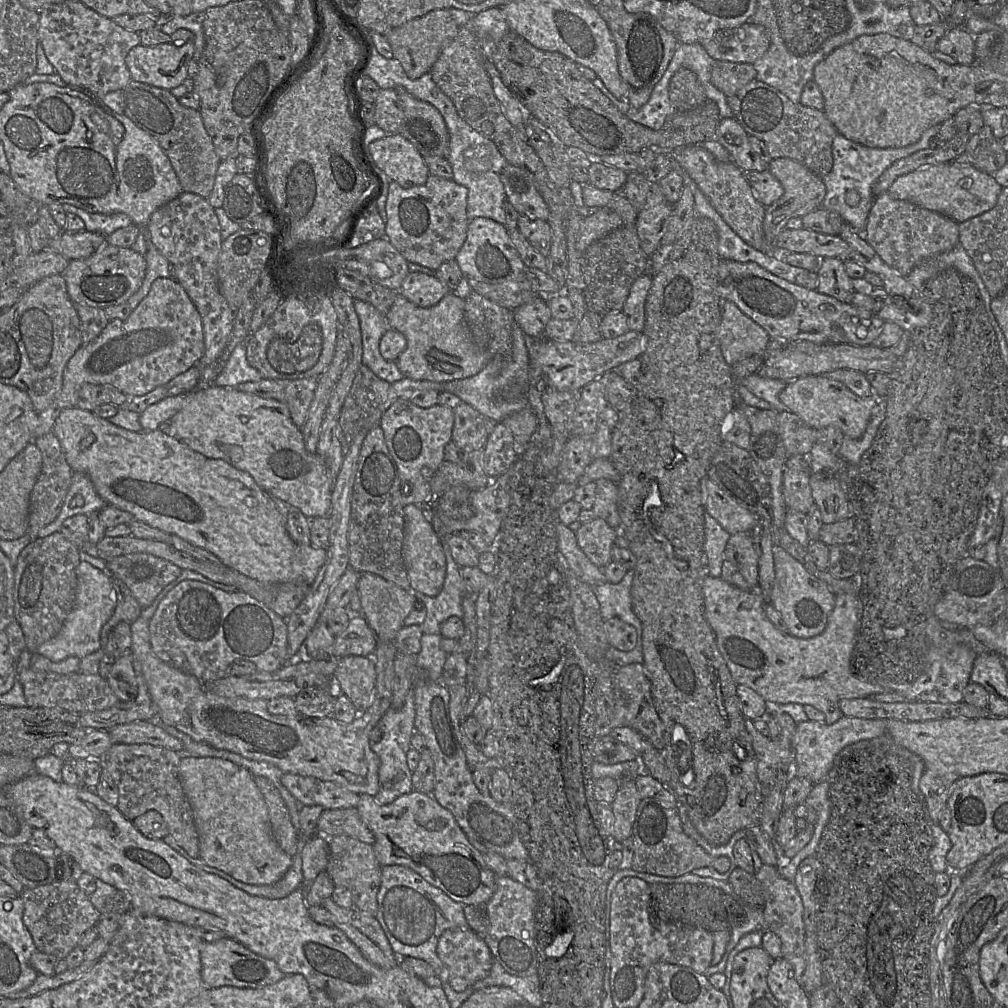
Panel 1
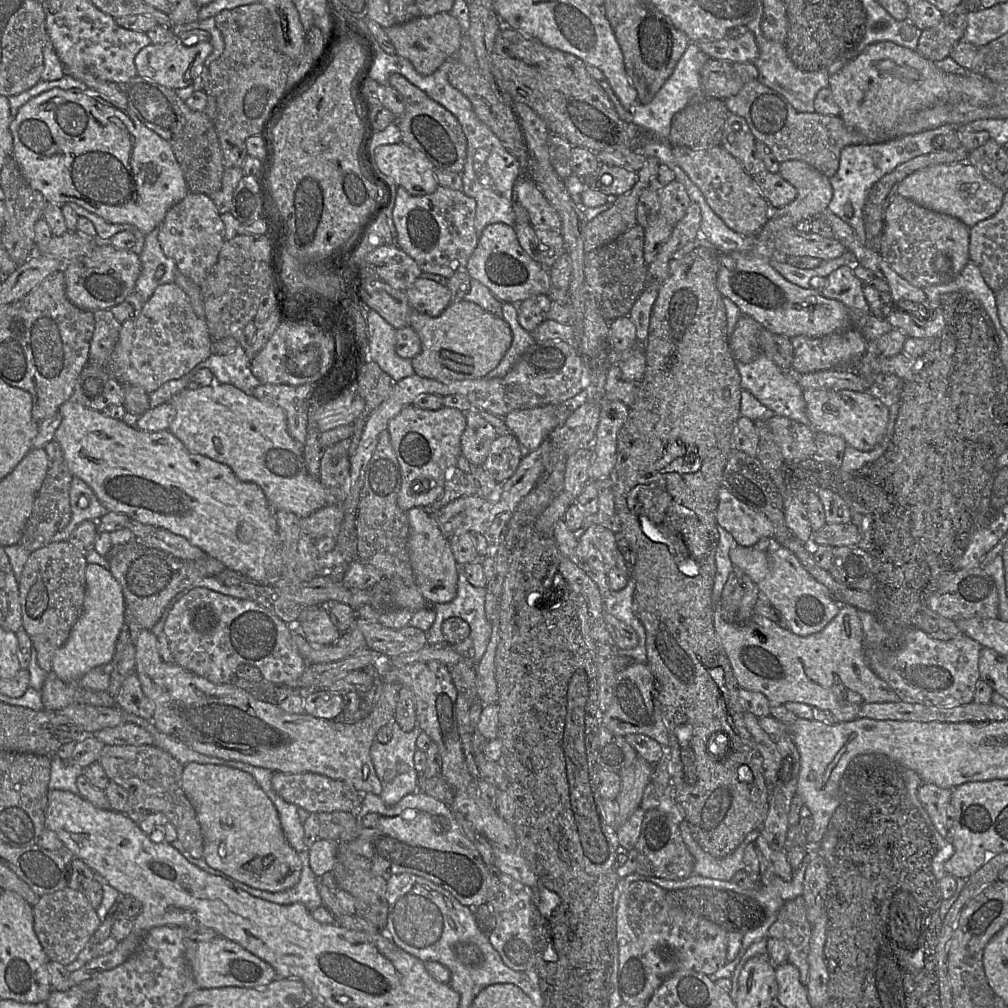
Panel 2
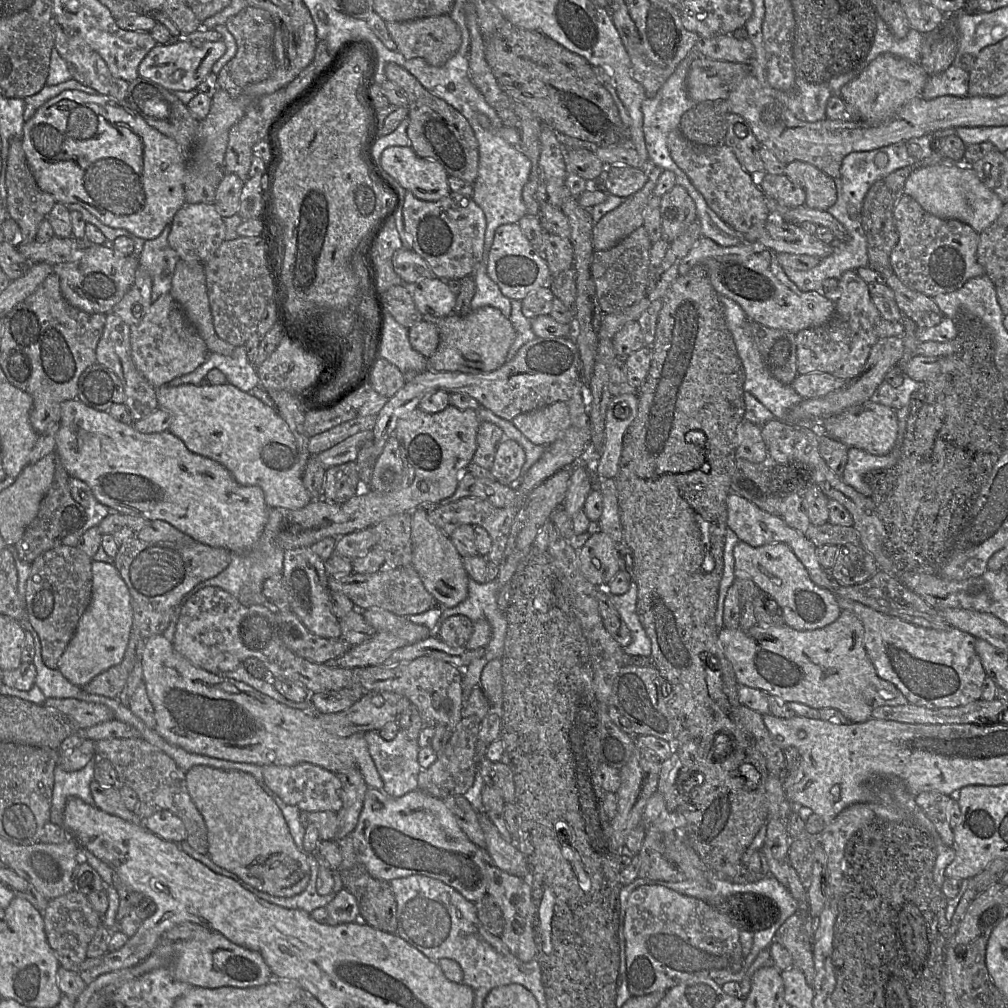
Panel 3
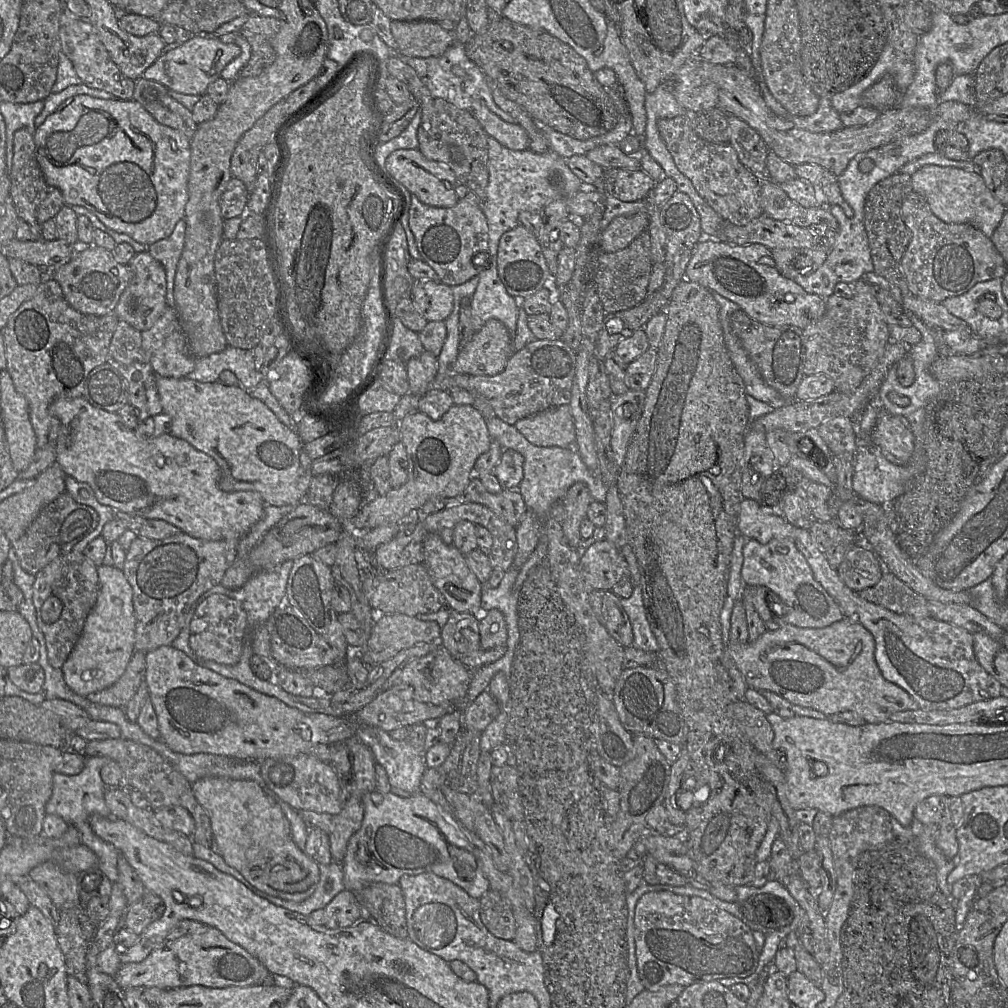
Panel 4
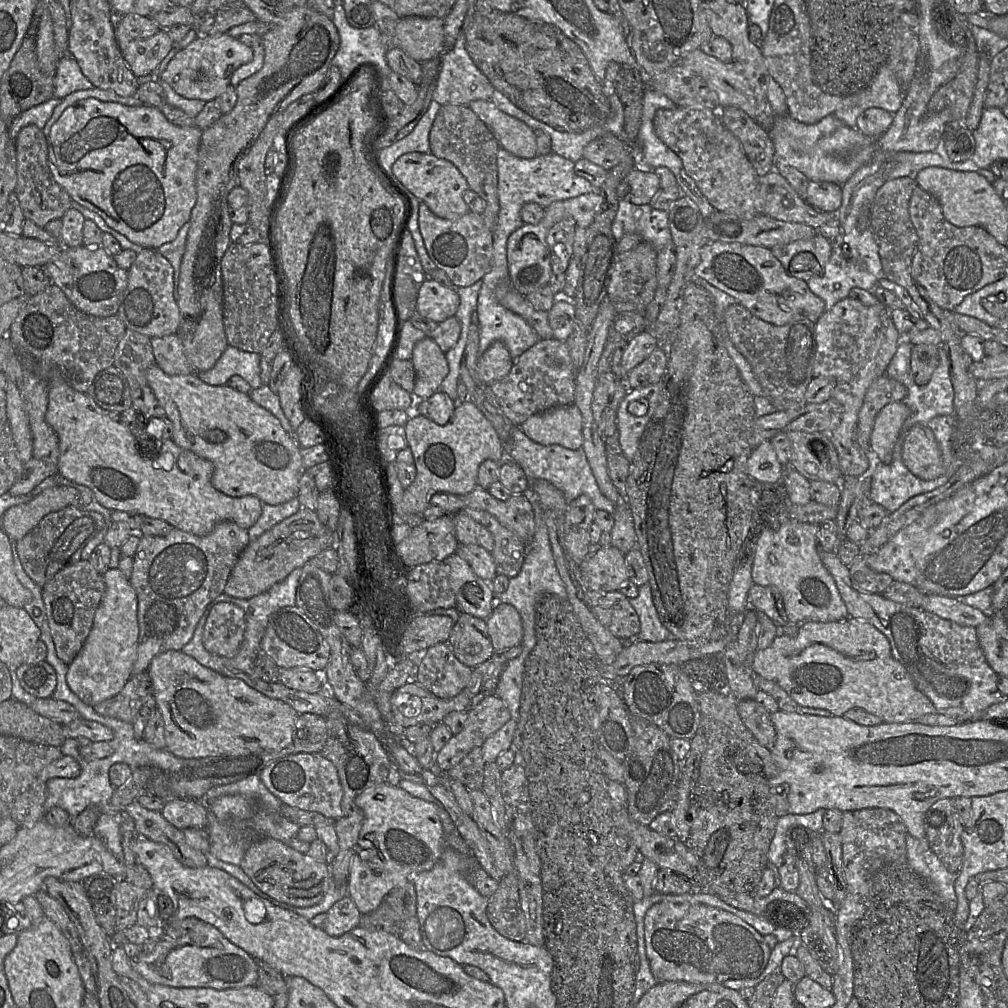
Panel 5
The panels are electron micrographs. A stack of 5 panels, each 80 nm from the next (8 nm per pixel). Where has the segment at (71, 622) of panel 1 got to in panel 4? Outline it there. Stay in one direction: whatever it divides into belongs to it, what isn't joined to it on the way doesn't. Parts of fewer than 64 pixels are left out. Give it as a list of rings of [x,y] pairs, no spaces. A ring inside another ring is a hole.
[[[102,564],[97,567],[100,589],[83,631],[62,666],[64,680],[76,694],[87,697],[112,686],[125,672],[135,651],[133,589],[122,570]]]

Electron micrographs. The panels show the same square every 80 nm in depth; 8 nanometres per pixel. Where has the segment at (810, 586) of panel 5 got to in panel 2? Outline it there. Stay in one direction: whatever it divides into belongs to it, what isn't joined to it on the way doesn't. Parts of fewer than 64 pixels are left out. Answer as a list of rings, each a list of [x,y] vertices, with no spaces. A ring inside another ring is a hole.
[[[762,539],[752,547],[737,544],[730,550],[730,559],[739,578],[740,573],[748,575],[757,585],[760,594],[780,612],[787,628],[798,636],[809,636],[821,631],[840,611],[840,603],[832,597],[828,588],[815,580],[789,549],[778,545],[773,539]]]

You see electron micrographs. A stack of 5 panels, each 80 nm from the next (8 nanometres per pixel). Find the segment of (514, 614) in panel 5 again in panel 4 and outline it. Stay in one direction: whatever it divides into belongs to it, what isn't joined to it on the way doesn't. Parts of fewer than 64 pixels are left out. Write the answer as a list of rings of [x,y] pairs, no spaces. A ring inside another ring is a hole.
[[[491,609],[483,614],[474,614],[479,620],[479,635],[481,649],[506,647],[508,630],[504,615],[498,609]]]

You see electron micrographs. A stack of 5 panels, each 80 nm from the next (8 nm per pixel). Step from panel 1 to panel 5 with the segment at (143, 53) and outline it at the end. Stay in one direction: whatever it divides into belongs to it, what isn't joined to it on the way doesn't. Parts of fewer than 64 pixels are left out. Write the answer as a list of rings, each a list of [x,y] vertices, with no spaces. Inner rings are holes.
[[[222,33],[215,36],[198,36],[185,48],[177,51],[166,68],[156,79],[168,83],[178,94],[187,99],[205,102],[215,100],[231,85],[234,72],[253,59],[253,50],[233,36]]]

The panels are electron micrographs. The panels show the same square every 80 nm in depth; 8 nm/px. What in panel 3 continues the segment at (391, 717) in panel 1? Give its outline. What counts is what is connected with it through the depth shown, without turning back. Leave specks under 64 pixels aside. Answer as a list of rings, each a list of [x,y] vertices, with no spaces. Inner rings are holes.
[[[403,730],[390,741],[384,740],[378,731],[367,731],[364,738],[387,795],[399,798],[418,790],[418,775],[422,769],[418,763],[417,740],[408,738]]]

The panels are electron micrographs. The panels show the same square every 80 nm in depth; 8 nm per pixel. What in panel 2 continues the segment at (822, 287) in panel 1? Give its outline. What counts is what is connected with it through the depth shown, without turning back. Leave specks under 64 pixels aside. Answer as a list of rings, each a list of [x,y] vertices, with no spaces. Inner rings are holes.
[[[844,265],[834,270],[827,278],[827,285],[820,292],[824,297],[842,302],[853,311],[870,312],[870,305],[866,300],[863,287],[864,283],[855,275],[853,265]]]

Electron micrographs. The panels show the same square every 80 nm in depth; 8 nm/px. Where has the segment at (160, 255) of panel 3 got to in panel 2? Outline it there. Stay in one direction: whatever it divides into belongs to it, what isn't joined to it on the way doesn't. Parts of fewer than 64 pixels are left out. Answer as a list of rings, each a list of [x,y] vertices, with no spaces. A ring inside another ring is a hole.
[[[158,228],[145,235],[140,253],[141,272],[134,291],[148,300],[160,284],[174,282],[177,270],[175,261],[166,256],[158,240]]]

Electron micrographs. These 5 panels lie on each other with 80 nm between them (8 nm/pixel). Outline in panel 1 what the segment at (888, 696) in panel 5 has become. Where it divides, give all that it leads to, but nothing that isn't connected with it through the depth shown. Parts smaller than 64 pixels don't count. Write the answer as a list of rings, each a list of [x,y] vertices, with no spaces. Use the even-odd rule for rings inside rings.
[[[708,575],[703,584],[706,619],[715,633],[716,642],[731,675],[739,685],[745,685],[761,695],[765,701],[776,704],[810,705],[825,715],[824,723],[833,724],[843,717],[839,708],[842,699],[870,698],[885,692],[875,684],[857,678],[851,670],[851,657],[857,642],[862,612],[858,595],[840,594],[830,613],[825,630],[812,638],[801,639],[779,631],[766,617],[765,600],[757,589],[741,590],[721,577]]]

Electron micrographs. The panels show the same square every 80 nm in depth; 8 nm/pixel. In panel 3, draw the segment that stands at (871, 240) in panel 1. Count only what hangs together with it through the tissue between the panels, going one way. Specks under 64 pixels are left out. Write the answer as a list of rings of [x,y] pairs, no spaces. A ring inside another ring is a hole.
[[[906,194],[894,208],[894,221],[899,241],[890,255],[891,268],[911,290],[933,298],[954,292],[971,278],[985,275],[985,269],[977,258],[979,233],[968,224],[938,218]]]

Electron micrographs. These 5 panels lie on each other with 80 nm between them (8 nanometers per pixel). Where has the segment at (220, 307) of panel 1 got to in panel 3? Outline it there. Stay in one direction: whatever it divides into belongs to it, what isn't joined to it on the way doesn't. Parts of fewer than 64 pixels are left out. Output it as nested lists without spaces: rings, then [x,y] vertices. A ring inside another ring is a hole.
[[[185,203],[177,211],[170,225],[169,245],[178,253],[180,259],[186,262],[205,265],[225,240],[226,225],[214,203]]]

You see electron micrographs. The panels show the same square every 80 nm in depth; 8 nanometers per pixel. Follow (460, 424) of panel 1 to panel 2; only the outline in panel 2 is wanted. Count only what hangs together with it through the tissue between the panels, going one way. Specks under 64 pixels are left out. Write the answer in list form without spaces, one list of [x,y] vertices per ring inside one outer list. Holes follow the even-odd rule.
[[[474,408],[465,411],[467,426],[461,436],[462,454],[476,465],[483,466],[493,441],[498,437],[495,427]]]

